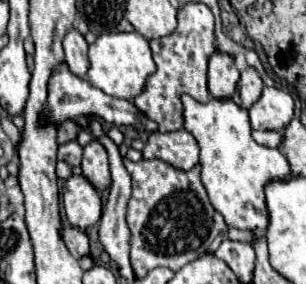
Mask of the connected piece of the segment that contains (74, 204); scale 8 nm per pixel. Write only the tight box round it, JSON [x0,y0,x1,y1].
[62,176,102,230]

